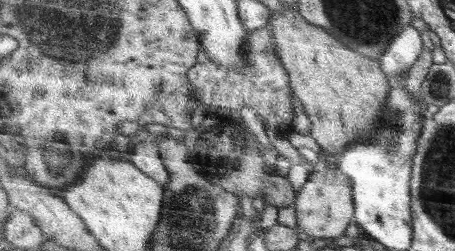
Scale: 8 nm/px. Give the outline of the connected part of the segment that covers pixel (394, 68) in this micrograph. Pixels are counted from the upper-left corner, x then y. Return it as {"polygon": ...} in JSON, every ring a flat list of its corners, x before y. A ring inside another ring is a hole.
{"polygon":[[411,24,397,35,379,61,387,76,408,77,425,48,421,30]]}

